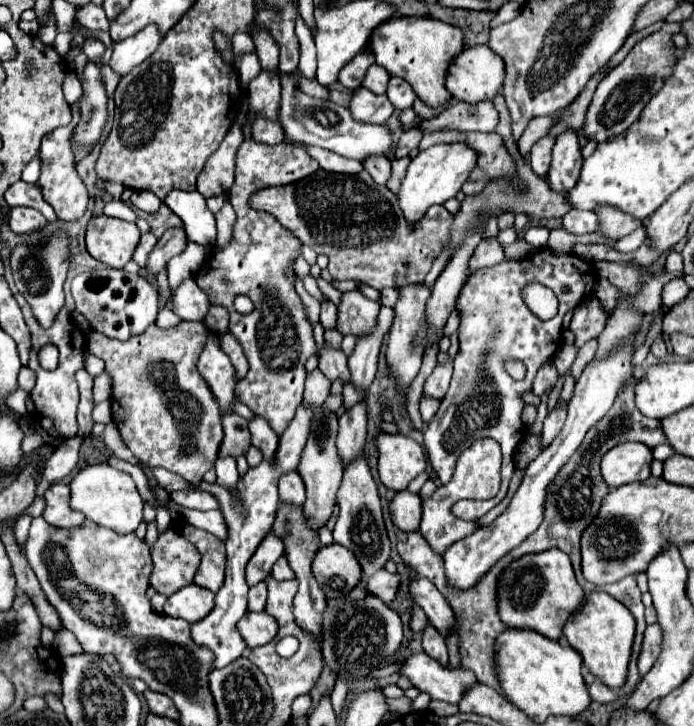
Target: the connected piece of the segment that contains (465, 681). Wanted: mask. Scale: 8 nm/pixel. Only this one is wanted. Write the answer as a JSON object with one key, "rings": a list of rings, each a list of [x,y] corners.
{"rings":[[[425,652],[413,654],[403,662],[401,674],[407,676],[415,688],[431,694],[433,700],[459,704],[467,688],[477,684],[477,676],[465,668],[449,668],[435,664]]]}

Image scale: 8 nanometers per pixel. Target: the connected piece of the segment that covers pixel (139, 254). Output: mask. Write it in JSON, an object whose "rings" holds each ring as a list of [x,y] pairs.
{"rings":[[[152,232],[142,234],[139,240],[139,243],[133,253],[132,259],[139,265],[140,267],[140,275],[145,277],[147,281],[157,290],[158,293],[158,300],[159,300],[159,307],[162,310],[165,306],[161,295],[160,295],[160,288],[157,283],[156,278],[153,276],[149,276],[147,270],[145,270],[145,264],[147,262],[147,256],[149,252],[154,248],[155,244],[157,243],[158,239]]]}

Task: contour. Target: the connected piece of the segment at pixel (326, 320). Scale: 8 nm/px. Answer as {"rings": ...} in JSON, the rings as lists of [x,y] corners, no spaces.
{"rings":[[[327,300],[327,304],[321,304],[321,318],[319,318],[319,322],[321,322],[321,326],[325,330],[335,328],[335,324],[337,324],[337,308],[329,300]]]}

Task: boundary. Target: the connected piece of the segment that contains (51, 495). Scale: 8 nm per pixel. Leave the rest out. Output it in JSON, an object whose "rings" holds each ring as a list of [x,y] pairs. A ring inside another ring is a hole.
{"rings":[[[55,482],[45,490],[45,504],[43,518],[55,528],[73,528],[85,520],[83,514],[69,508],[69,486],[65,482]]]}

